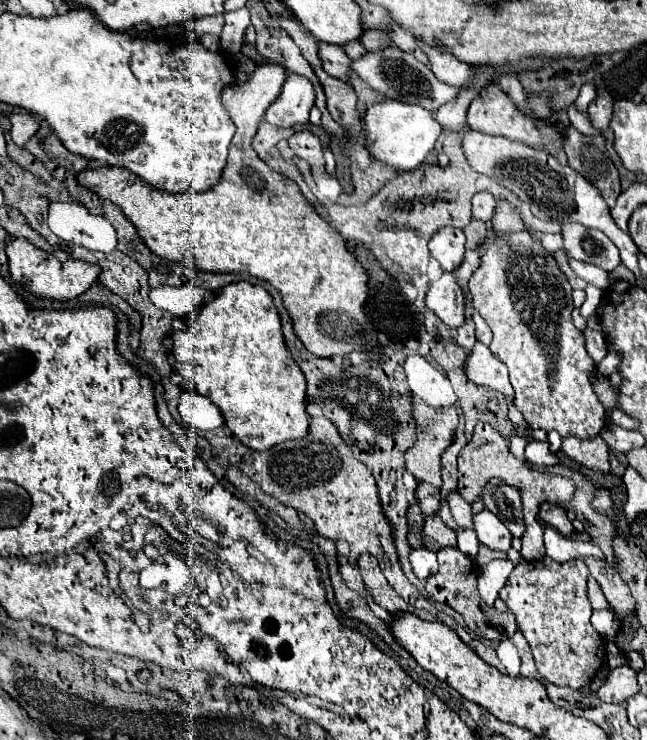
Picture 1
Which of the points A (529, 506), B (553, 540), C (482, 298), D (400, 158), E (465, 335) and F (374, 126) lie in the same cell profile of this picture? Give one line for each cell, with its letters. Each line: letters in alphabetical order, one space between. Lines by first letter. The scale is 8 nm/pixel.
A
B
C
D F
E

